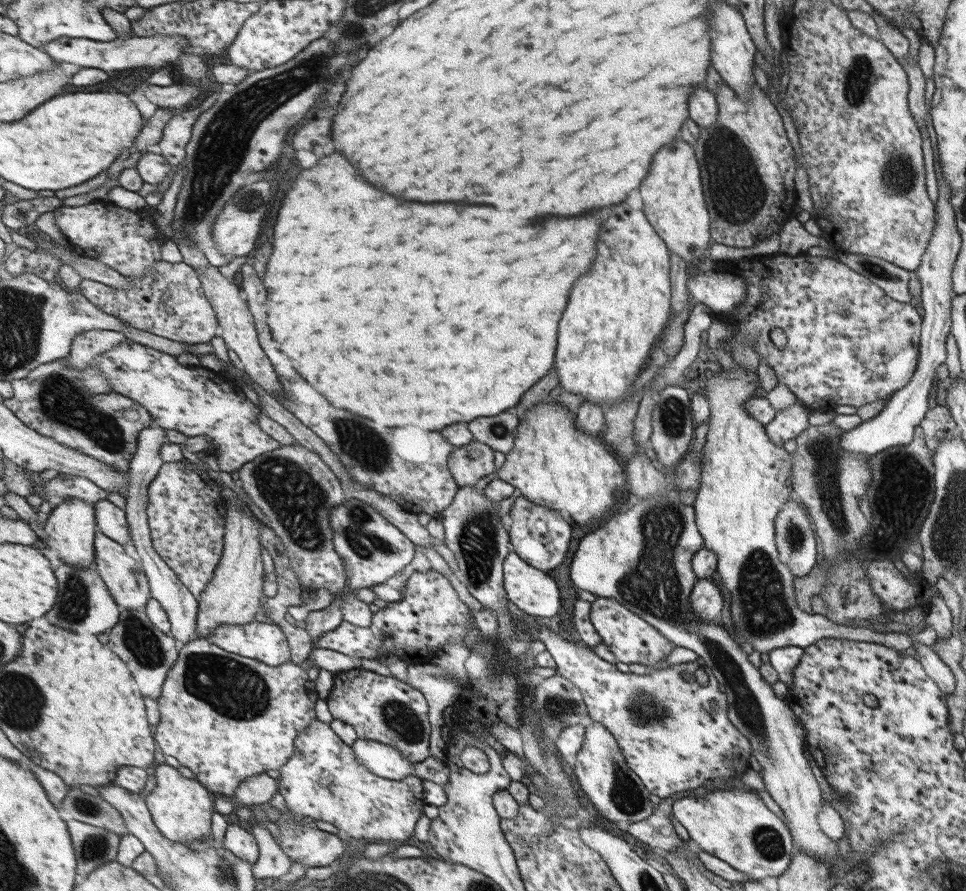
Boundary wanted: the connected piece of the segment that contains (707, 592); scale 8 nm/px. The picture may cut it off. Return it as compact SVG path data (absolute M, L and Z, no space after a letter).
M698 578L690 599L696 617L702 618L704 623L712 622L722 610L722 592L712 578Z

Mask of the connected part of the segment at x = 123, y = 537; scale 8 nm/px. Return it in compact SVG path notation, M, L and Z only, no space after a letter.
M109 499L95 504L99 514L99 528L102 529L102 532L132 550L135 538L127 509L122 510Z

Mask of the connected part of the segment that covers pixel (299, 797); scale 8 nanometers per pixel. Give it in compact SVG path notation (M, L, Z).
M316 719L309 730L299 736L296 744L296 755L282 770L281 794L286 798L288 807L296 819L310 816L317 820L325 820L334 824L348 838L366 838L364 843L377 841L378 838L400 840L406 842L414 832L418 819L422 816L424 799L422 794L422 779L417 776L407 776L402 780L388 780L373 773L364 764L359 763L352 748L335 731L331 723Z

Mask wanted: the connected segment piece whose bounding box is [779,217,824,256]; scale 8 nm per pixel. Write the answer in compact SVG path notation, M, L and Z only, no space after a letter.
M791 217L784 223L784 228L780 232L780 240L779 254L784 253L792 256L806 252L812 246L818 246L824 241L821 236L808 233L804 229L804 224L796 217Z

